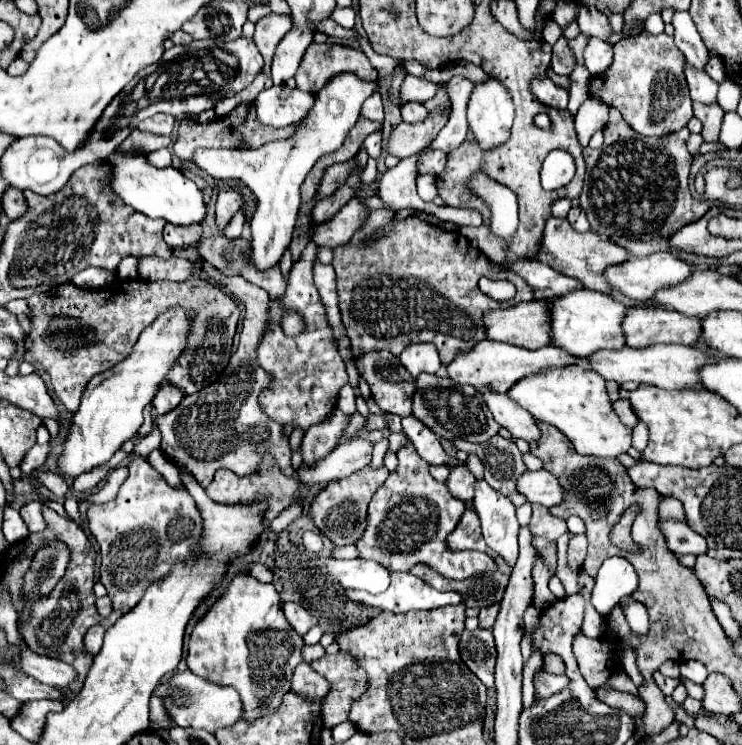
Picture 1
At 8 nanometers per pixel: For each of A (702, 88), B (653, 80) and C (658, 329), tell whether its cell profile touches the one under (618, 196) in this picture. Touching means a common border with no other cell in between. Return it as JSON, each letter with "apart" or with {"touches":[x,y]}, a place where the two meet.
{"A":"apart","B":{"touches":[637,131]},"C":"apart"}

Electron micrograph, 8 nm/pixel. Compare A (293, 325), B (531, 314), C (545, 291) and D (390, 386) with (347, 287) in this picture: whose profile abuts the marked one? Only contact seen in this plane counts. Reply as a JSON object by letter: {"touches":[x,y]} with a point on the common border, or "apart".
{"A":"apart","B":{"touches":[501,308]},"C":{"touches":[524,281]},"D":{"touches":[378,350]}}

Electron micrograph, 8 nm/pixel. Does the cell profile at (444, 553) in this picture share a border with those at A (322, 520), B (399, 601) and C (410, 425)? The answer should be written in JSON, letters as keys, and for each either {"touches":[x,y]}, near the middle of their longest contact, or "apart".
{"A":{"touches":[367,509]},"B":{"touches":[400,572]},"C":{"touches":[418,453]}}

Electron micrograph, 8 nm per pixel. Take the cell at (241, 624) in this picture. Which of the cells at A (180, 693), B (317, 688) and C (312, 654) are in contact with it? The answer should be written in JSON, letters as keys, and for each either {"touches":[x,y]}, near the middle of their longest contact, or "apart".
{"A":{"touches":[237,692]},"B":{"touches":[293,673]},"C":{"touches":[302,653]}}

